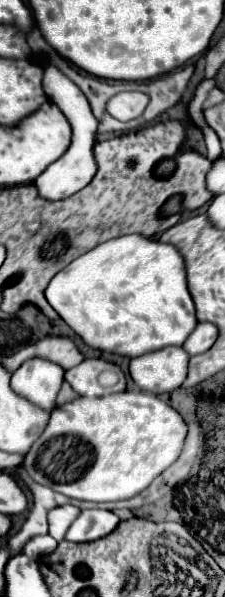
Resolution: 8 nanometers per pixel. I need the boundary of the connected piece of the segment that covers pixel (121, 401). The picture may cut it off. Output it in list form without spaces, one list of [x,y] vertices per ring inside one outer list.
[[[123,391],[103,397],[77,397],[51,411],[47,427],[23,455],[21,467],[33,481],[61,495],[81,501],[121,501],[141,493],[179,457],[185,435],[187,425],[183,417],[157,395]]]

